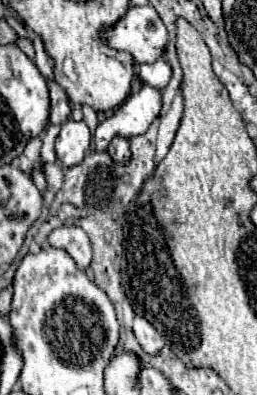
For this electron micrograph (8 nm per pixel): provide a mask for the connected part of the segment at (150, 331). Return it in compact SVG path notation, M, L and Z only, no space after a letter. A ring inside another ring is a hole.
M138 315L138 317L134 319L134 335L136 335L138 343L142 345L142 349L144 349L146 353L150 353L150 355L158 355L160 349L164 347L162 335L160 335L142 315Z

